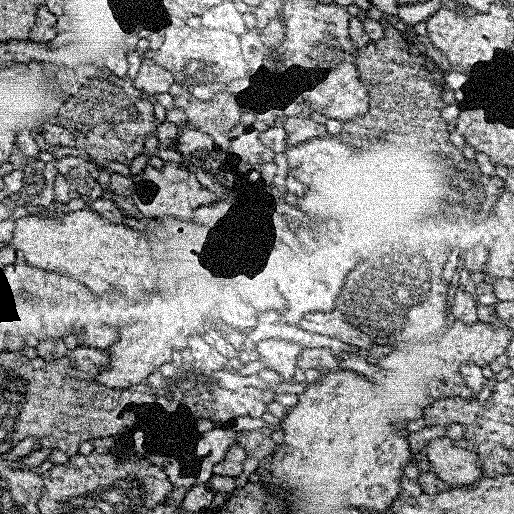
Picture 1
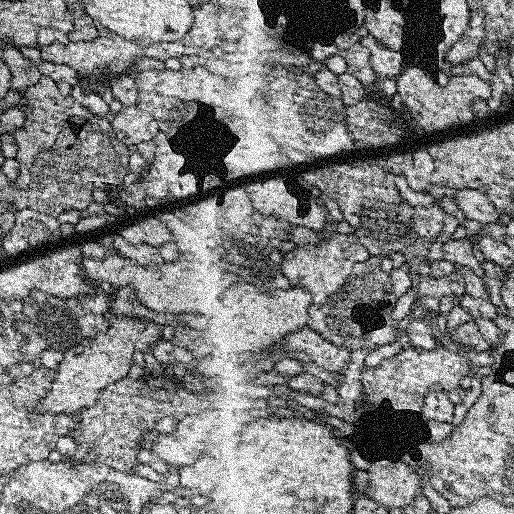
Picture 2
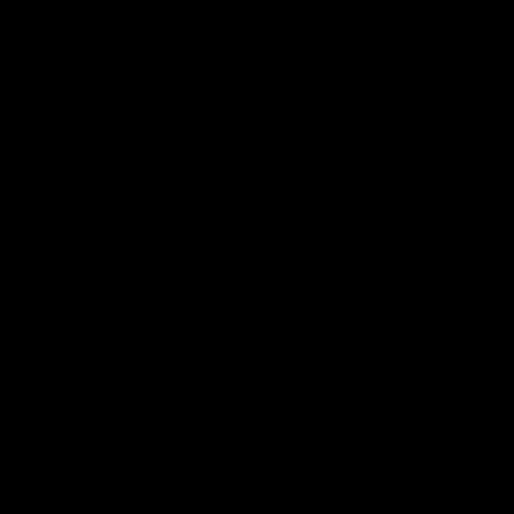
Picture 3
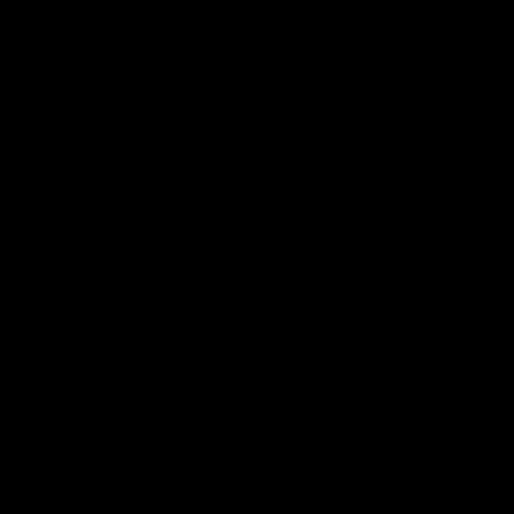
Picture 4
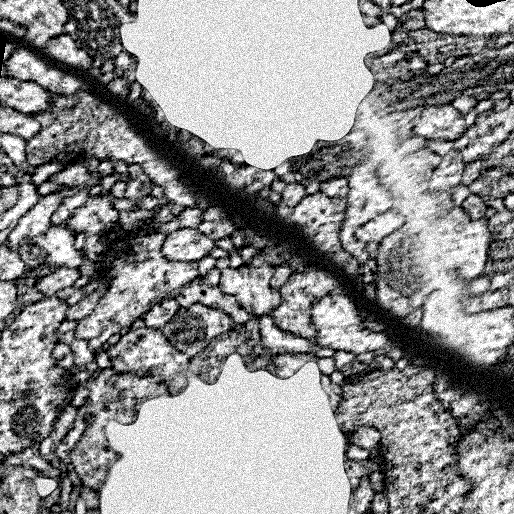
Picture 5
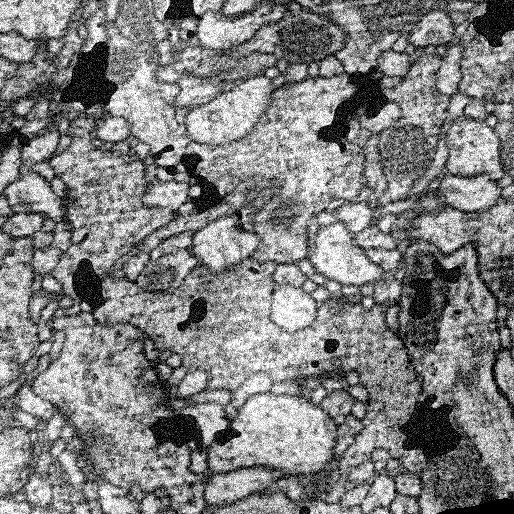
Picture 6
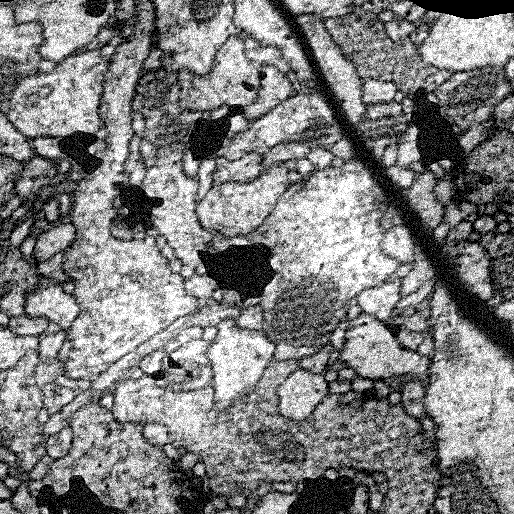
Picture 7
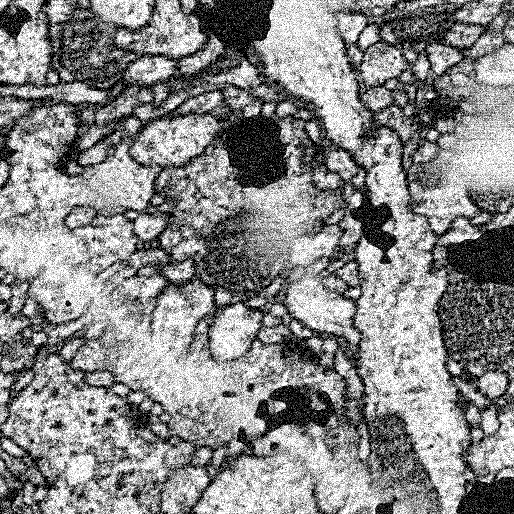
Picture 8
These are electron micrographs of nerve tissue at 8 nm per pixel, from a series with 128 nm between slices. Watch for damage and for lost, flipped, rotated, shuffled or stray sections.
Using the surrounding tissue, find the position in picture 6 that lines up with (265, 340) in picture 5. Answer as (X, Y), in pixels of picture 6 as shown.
(242, 275)

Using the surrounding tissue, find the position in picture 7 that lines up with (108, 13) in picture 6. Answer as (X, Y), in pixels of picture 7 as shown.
(128, 106)

